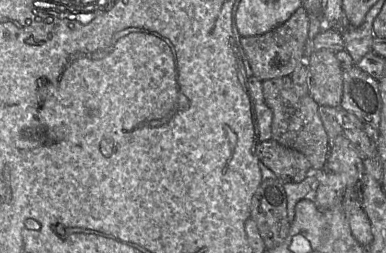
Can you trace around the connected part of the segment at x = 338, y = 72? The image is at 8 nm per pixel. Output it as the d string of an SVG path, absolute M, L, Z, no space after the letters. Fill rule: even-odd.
M328 49L312 51L301 65L307 65L311 83L308 94L319 104L339 107L343 94L343 67Z

